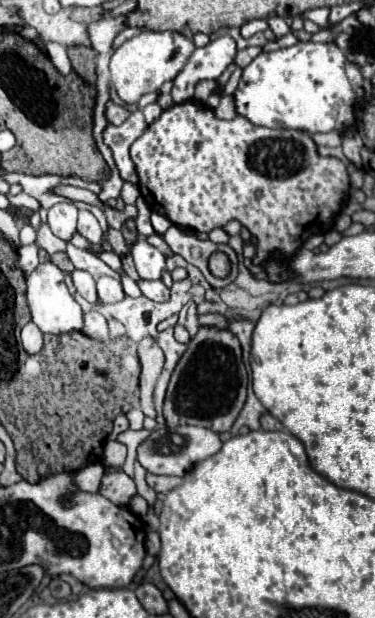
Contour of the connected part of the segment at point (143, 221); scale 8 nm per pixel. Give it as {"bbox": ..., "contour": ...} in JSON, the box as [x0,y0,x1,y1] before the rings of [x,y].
{"bbox":[136,196,154,236],"contour":[[[142,196],[136,200],[136,208],[138,208],[138,216],[136,216],[136,228],[138,228],[138,232],[142,236],[154,234],[154,228],[150,224],[150,210],[148,210],[148,206],[146,206]]]}

